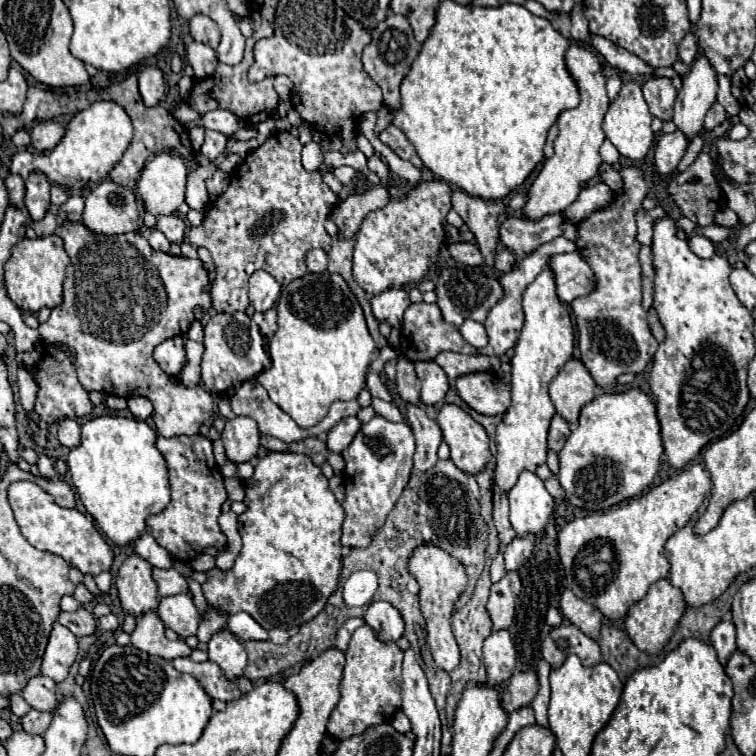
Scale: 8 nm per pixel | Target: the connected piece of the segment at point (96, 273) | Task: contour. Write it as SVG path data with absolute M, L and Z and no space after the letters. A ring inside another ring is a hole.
M66 220L62 224L60 236L64 240L64 248L70 256L70 264L66 268L64 280L64 300L60 306L52 308L46 324L40 324L40 334L46 344L62 344L68 346L74 354L74 366L78 372L78 380L84 390L100 390L108 396L144 396L152 402L154 412L152 420L156 424L156 432L164 438L174 436L194 436L200 426L214 412L214 398L204 386L184 386L180 378L168 376L156 360L152 360L154 348L170 336L184 334L184 328L190 328L194 320L194 306L202 306L208 310L212 306L210 296L202 294L202 288L208 282L208 272L202 262L172 256L166 252L156 252L150 248L148 240L138 232L128 232L120 236L96 236L82 222Z

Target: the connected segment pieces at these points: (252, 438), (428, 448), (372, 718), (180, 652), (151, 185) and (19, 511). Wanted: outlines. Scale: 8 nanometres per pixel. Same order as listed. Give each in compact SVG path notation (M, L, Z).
M248 416L226 420L226 426L222 430L222 444L230 462L248 462L260 448L260 432L256 422Z
M406 404L406 410L408 410L406 412L408 424L410 424L410 428L414 430L414 436L416 436L414 468L426 472L438 462L436 450L438 450L438 446L442 442L442 432L440 432L436 420L428 418L426 412L420 406Z
M360 626L350 640L350 646L346 650L346 666L344 666L344 678L340 684L342 700L336 704L336 708L330 714L328 720L328 734L332 738L344 740L354 734L364 732L370 726L390 722L394 714L400 710L400 676L402 676L402 650L396 646L396 642L382 642L376 638L376 632L368 626Z
M148 612L138 618L138 624L136 624L136 630L132 632L130 644L142 652L160 656L164 660L189 657L192 653L184 639L179 638L170 642L164 636L164 624L156 612Z
M174 152L156 154L146 162L138 180L138 196L144 202L146 212L154 216L174 214L184 202L186 192L186 166Z
M18 480L8 486L8 502L14 510L16 524L22 536L38 550L62 556L70 566L76 566L82 574L100 574L112 566L112 548L98 534L94 524L78 510L62 508L54 502L54 496L44 492L38 484Z

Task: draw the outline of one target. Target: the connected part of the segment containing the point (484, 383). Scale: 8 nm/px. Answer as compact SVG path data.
M468 374L456 380L458 396L478 414L504 414L510 406L510 386L498 380L495 374Z

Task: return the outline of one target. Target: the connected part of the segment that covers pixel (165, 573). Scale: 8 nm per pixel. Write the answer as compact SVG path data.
M172 567L168 568L168 570L154 568L152 570L152 576L154 576L154 582L158 584L158 594L162 598L188 591L186 579Z

